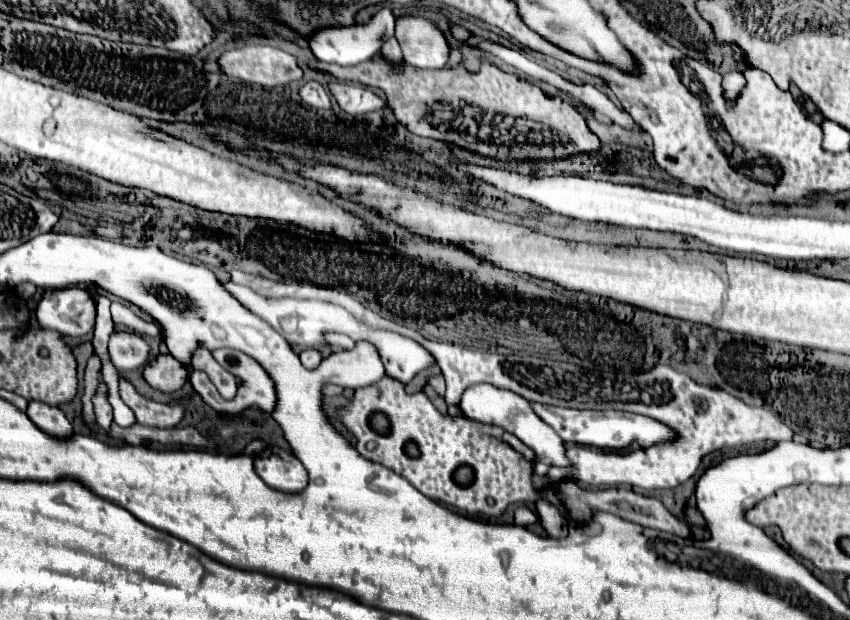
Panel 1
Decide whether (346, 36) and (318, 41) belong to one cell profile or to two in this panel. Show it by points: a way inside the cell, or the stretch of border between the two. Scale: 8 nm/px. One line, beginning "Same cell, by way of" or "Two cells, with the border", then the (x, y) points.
Same cell, by way of (333, 36)

